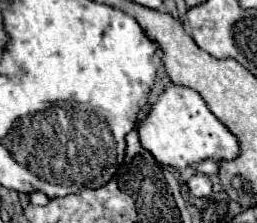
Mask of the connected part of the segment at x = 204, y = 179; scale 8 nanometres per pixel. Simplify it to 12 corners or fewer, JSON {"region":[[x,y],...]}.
{"region":[[202,173],[186,181],[194,197],[208,197],[212,193],[212,181]]}

